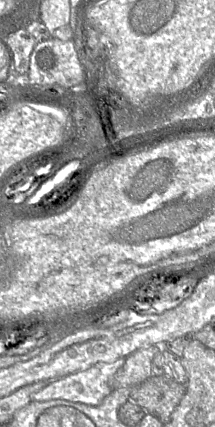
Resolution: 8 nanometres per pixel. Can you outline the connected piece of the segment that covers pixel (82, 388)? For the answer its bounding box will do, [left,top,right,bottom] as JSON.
[33,358,125,406]

